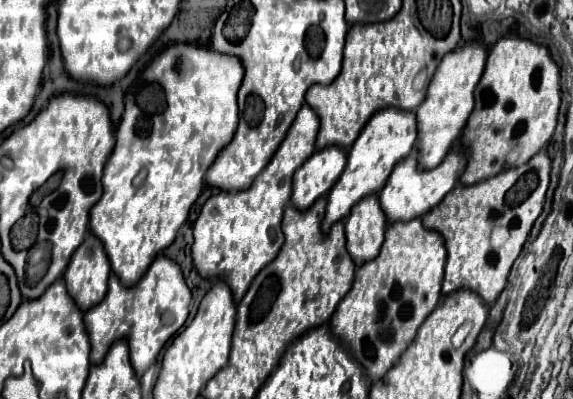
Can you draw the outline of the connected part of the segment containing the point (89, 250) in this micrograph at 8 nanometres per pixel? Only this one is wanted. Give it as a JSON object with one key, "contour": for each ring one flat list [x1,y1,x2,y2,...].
{"contour":[[92,233,86,235,84,243,72,255,70,265,64,273,64,283,68,295,78,303,78,309,84,313,88,307,100,303,106,295,110,277,110,261,104,255,102,243,96,241]]}

